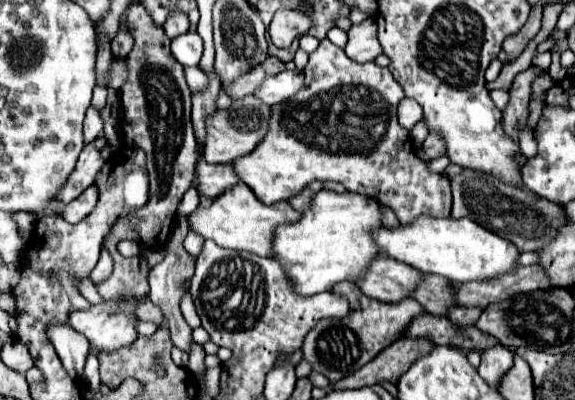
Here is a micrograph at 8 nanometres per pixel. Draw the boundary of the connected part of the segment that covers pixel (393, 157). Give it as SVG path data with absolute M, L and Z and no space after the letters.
M321 40L319 48L309 54L303 90L289 98L289 102L273 106L273 124L269 126L267 136L251 154L237 158L233 168L263 204L289 200L313 180L335 180L351 192L379 198L405 226L417 216L447 218L451 214L449 178L429 170L427 162L423 162L413 150L411 132L397 122L397 106L403 96L403 88L395 82L389 68L381 68L375 62L353 62L343 48L329 40Z

